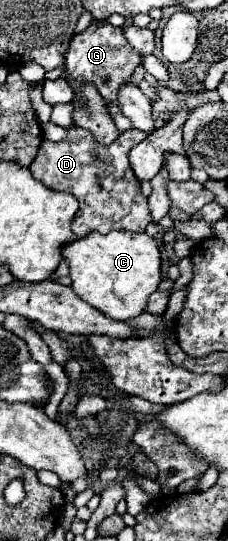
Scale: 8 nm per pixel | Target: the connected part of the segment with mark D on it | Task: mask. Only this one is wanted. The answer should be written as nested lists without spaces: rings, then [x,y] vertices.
[[[80,126],[66,128],[68,136],[62,142],[42,140],[38,146],[38,154],[30,164],[30,172],[38,178],[44,186],[52,190],[70,192],[78,198],[80,208],[76,218],[72,220],[72,232],[76,238],[86,236],[88,232],[110,232],[110,230],[130,230],[130,232],[144,232],[146,224],[150,222],[150,210],[146,204],[146,196],[140,190],[138,178],[128,164],[128,152],[132,146],[142,142],[148,134],[140,130],[124,130],[120,138],[116,138],[110,146],[102,146],[94,140],[88,130]]]

